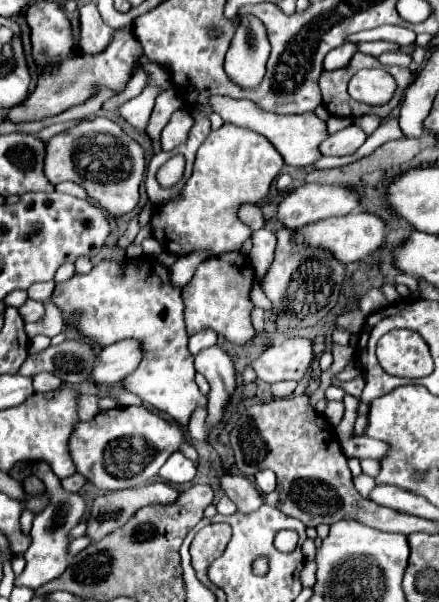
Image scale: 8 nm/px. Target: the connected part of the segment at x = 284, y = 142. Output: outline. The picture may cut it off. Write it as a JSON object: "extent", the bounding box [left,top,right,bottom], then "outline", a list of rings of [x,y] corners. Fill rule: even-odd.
{"extent":[209,96,327,166],"outline":[[[211,96],[209,98],[209,106],[213,106],[213,110],[225,120],[231,122],[235,126],[243,126],[243,128],[251,128],[259,134],[263,134],[267,140],[273,142],[275,150],[283,156],[285,164],[289,166],[311,166],[315,164],[321,154],[319,154],[319,144],[327,138],[327,126],[321,118],[317,118],[313,112],[307,114],[275,114],[275,112],[267,112],[263,108],[259,108],[253,100],[235,100],[229,96]]]}

